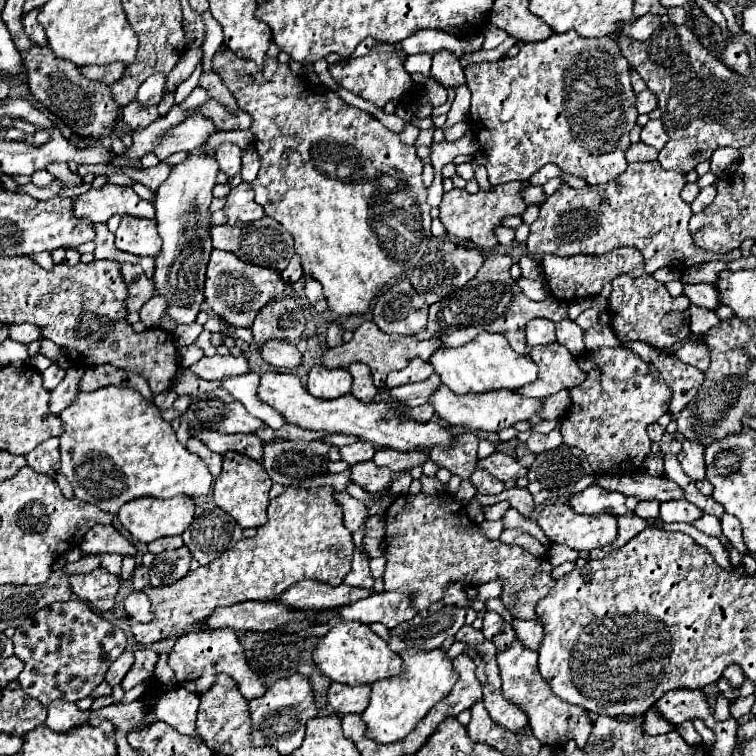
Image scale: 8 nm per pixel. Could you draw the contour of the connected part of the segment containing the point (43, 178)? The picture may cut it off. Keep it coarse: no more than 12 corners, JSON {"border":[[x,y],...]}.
{"border":[[46,170],[32,174],[38,188],[50,186],[56,178]]}

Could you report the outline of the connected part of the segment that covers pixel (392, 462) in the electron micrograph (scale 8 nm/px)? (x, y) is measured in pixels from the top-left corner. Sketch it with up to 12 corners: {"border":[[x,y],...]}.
{"border":[[378,450],[372,458],[394,474],[422,466],[428,456],[420,450]]}

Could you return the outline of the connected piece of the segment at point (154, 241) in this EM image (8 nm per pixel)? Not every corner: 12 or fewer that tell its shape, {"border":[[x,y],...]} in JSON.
{"border":[[122,216],[116,246],[136,256],[156,256],[154,220]]}

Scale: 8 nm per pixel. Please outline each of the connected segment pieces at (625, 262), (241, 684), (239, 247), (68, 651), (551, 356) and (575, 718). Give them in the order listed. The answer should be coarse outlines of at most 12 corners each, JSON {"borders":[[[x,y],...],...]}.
{"borders":[[[636,248],[544,256],[552,296],[574,302],[644,274]],[[234,630],[180,636],[168,664],[198,695],[222,672],[247,700],[266,692]],[[272,218],[212,226],[216,250],[284,270],[292,236]],[[82,600],[26,618],[20,686],[78,702],[104,682],[126,634]],[[558,342],[534,346],[538,378],[518,388],[544,400],[586,380],[578,358]],[[514,640],[498,652],[502,694],[542,744],[584,748],[592,720],[538,672]]]}

